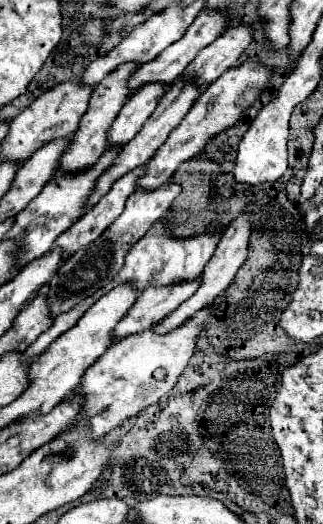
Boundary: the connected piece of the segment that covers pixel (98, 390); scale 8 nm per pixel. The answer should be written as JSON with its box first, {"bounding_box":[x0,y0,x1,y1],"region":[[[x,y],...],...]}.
{"bounding_box":[73,303,217,437],"region":[[[217,303],[199,309],[199,313],[195,313],[183,325],[169,333],[157,333],[151,327],[115,341],[111,349],[87,369],[79,389],[73,391],[87,395],[87,403],[83,405],[83,413],[79,413],[79,417],[89,417],[93,437],[111,433],[141,409],[157,403],[167,391],[171,391],[189,359],[193,357],[197,339],[205,331],[205,323],[215,315]]]}

